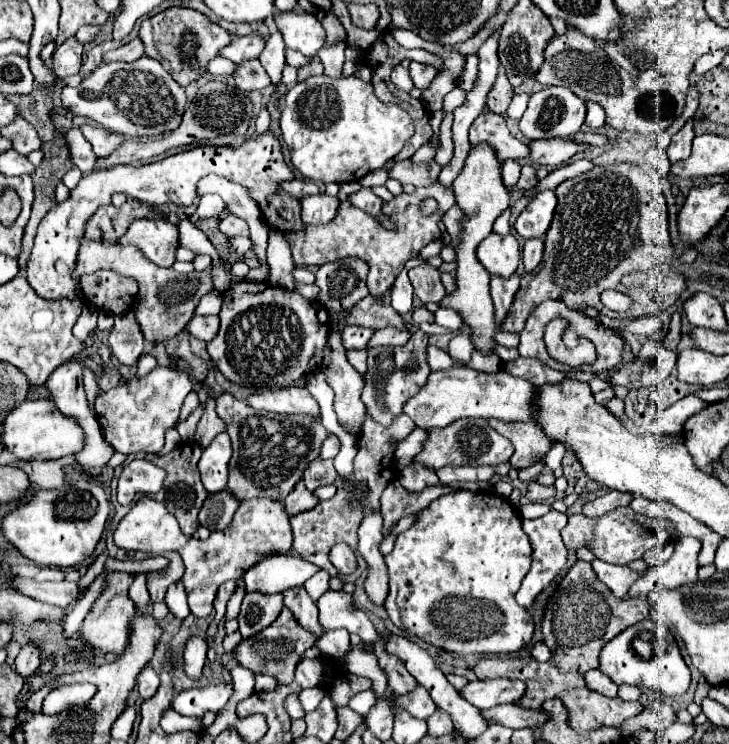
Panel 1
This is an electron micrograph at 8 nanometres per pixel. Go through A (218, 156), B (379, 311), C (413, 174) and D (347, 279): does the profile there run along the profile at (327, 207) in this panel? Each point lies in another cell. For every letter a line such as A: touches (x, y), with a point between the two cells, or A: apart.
A: touches (300, 212)
B: apart
C: apart
D: apart

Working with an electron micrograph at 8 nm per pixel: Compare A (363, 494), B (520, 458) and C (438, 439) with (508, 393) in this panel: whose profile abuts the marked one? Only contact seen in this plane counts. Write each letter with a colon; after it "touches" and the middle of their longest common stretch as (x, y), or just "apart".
A: touches (410, 418)
B: touches (510, 421)
C: touches (458, 419)

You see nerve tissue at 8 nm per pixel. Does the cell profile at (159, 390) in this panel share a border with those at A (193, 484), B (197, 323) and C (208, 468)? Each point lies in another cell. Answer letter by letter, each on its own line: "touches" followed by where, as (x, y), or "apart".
A: touches (151, 453)
B: apart
C: apart

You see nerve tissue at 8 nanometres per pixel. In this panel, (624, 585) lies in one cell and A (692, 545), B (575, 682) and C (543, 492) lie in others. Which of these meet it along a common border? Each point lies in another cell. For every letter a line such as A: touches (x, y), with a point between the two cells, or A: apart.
A: touches (634, 583)
B: touches (604, 583)
C: apart

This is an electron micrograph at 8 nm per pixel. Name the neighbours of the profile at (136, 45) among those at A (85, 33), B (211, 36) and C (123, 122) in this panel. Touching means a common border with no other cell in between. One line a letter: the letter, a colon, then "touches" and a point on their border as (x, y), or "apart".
A: apart
B: touches (143, 44)
C: touches (125, 61)

